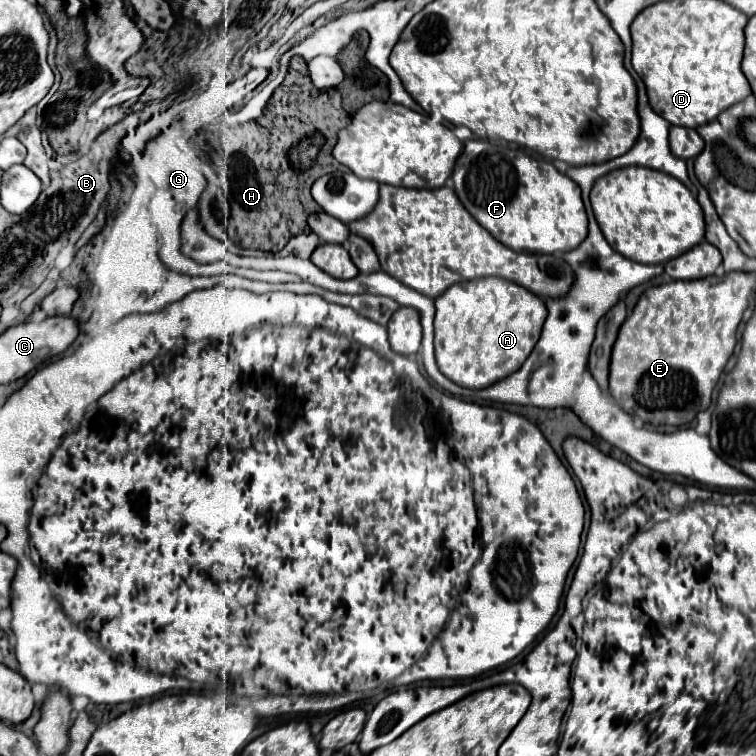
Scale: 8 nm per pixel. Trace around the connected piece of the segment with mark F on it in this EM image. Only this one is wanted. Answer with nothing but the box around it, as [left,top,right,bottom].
[453,140,587,254]

